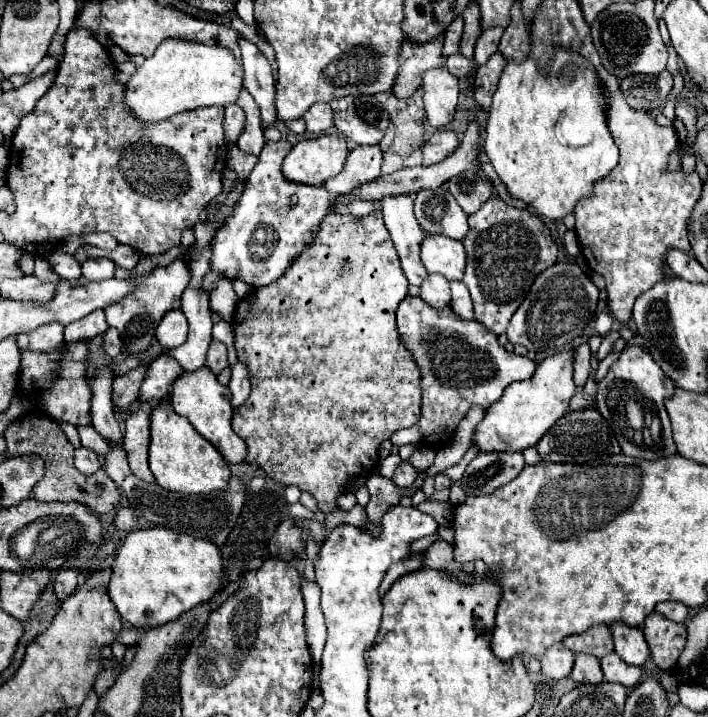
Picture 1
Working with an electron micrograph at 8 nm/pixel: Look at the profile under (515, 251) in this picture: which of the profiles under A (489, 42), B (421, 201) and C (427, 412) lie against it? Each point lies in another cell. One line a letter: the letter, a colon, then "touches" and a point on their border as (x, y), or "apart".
A: apart
B: touches (468, 226)
C: touches (486, 327)

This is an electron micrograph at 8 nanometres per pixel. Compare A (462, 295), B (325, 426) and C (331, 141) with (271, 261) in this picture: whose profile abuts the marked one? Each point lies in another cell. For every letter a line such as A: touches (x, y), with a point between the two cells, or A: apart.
A: apart
B: touches (295, 256)
C: touches (292, 180)

